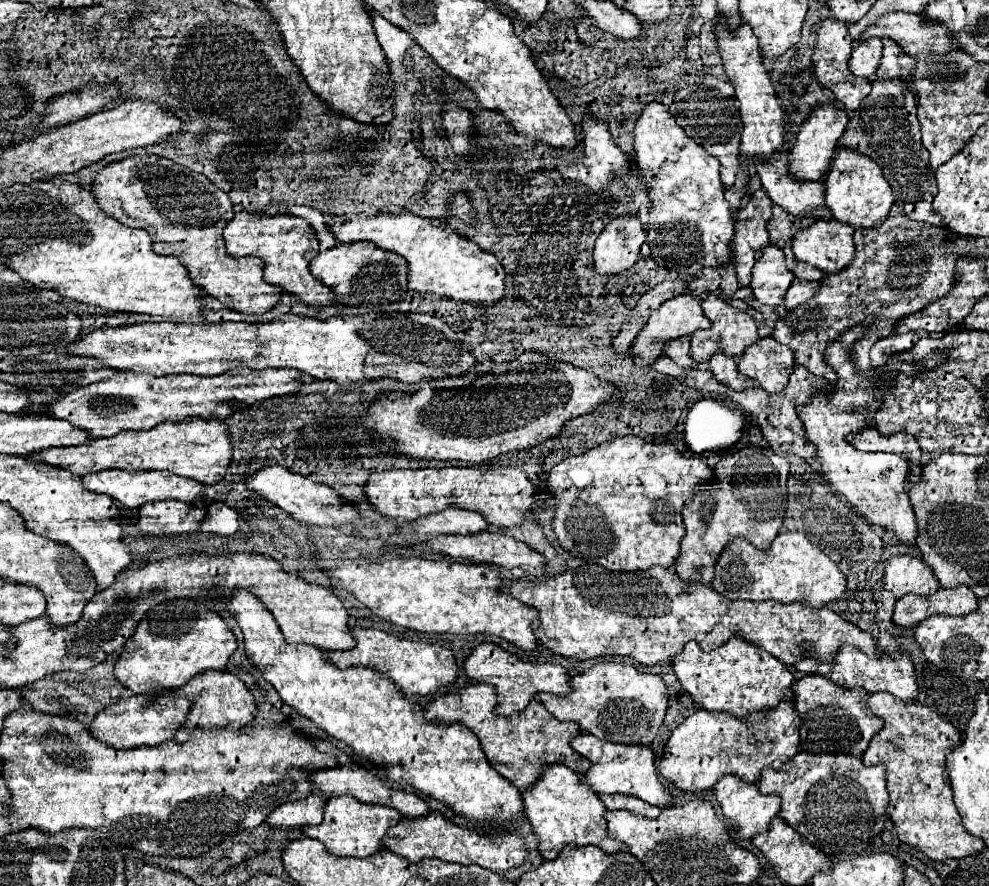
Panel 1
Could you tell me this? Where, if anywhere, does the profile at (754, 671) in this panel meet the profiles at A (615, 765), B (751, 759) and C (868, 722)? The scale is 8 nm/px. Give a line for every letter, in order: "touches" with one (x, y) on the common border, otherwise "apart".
A: apart
B: touches (748, 715)
C: touches (792, 690)

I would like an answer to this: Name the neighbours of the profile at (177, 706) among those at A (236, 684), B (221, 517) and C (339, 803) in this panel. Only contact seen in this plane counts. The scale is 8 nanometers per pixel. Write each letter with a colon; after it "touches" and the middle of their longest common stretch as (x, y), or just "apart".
A: touches (185, 721)
B: apart
C: apart

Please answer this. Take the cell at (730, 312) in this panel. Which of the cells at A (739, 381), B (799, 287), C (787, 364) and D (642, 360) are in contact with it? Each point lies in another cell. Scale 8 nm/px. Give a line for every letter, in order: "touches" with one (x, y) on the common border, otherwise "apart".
A: touches (724, 352)
B: apart
C: touches (747, 347)
D: touches (705, 316)

